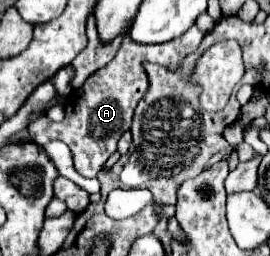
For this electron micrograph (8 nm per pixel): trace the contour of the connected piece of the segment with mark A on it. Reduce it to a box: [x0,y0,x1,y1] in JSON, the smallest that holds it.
[29,25,205,177]

